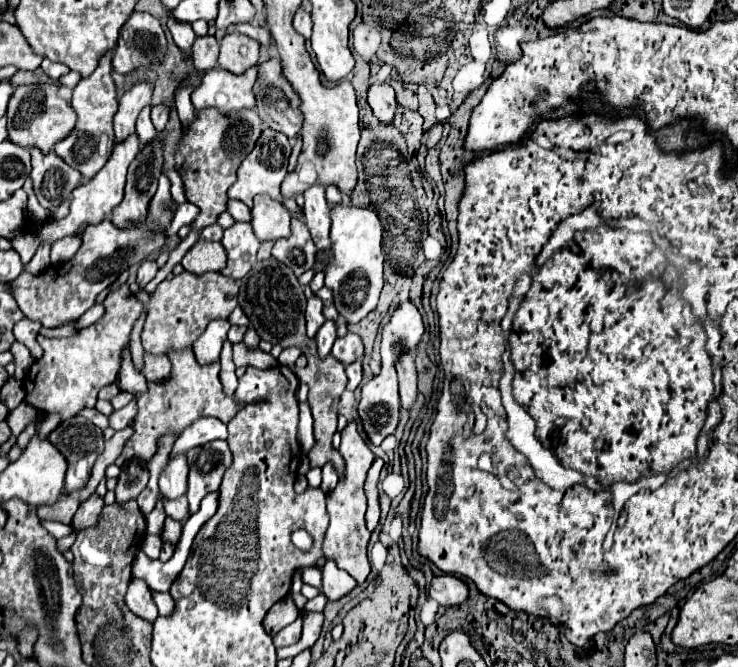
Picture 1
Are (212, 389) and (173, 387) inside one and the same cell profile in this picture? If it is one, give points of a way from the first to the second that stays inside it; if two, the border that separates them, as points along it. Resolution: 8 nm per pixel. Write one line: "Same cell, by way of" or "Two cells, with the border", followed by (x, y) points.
Same cell, by way of (193, 383)

